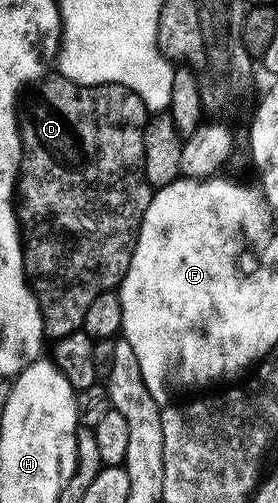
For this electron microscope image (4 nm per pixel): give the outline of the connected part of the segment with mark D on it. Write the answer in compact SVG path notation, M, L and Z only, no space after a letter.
M61 74L53 75L43 75L25 93L26 101L23 104L21 101L16 112L16 140L21 149L16 171L16 224L22 238L24 276L30 285L33 299L38 301L38 315L42 319L43 331L45 335L47 332L51 339L58 340L81 329L84 314L88 306L92 306L94 299L100 298L100 294L105 292L115 291L121 285L124 274L132 262L138 231L150 205L152 189L144 174L144 130L148 113L142 99L132 89L119 84L77 84Z

